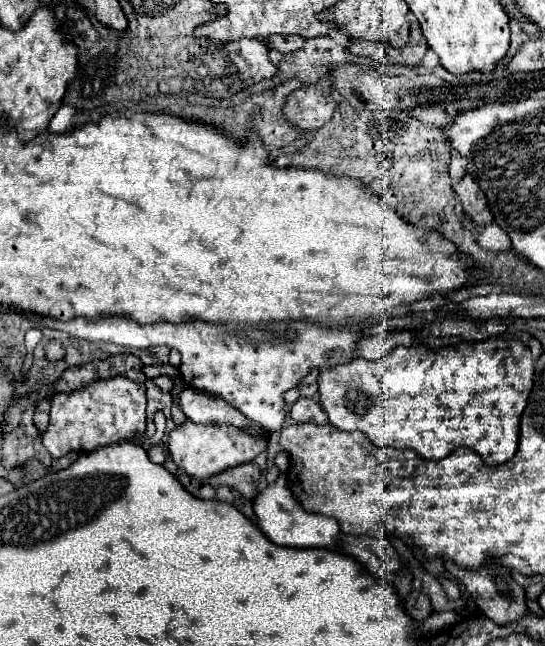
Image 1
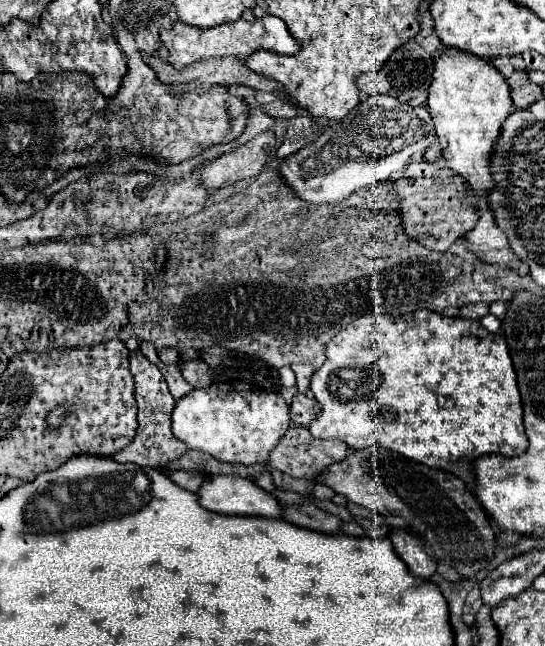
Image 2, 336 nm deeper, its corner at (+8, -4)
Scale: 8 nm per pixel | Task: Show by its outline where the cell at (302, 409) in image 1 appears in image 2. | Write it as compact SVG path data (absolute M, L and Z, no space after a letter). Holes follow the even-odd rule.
M297 393L293 397L293 403L291 403L291 421L295 425L309 427L309 423L321 413L319 409L321 409L321 405L313 397L307 397L307 395Z

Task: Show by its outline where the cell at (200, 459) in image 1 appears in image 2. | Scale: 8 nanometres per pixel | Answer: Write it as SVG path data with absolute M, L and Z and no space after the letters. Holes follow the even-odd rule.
M237 379L195 389L173 409L173 435L189 449L209 453L223 463L267 463L271 449L289 427L289 407L279 393Z

